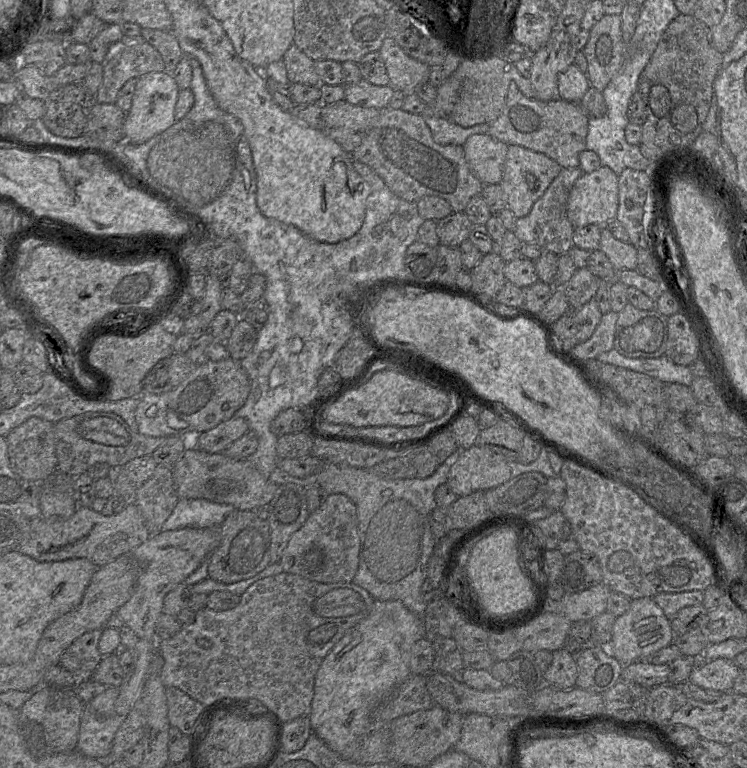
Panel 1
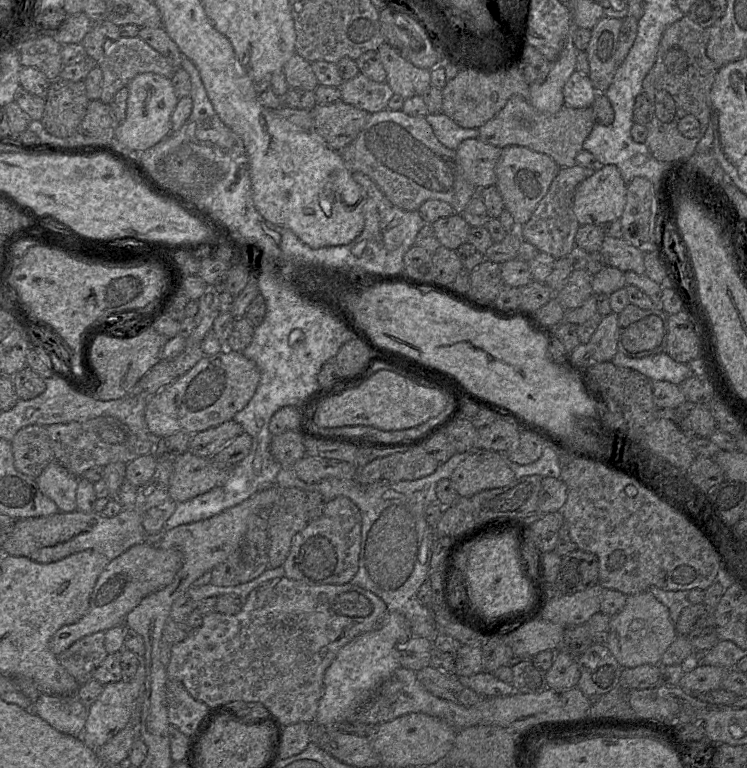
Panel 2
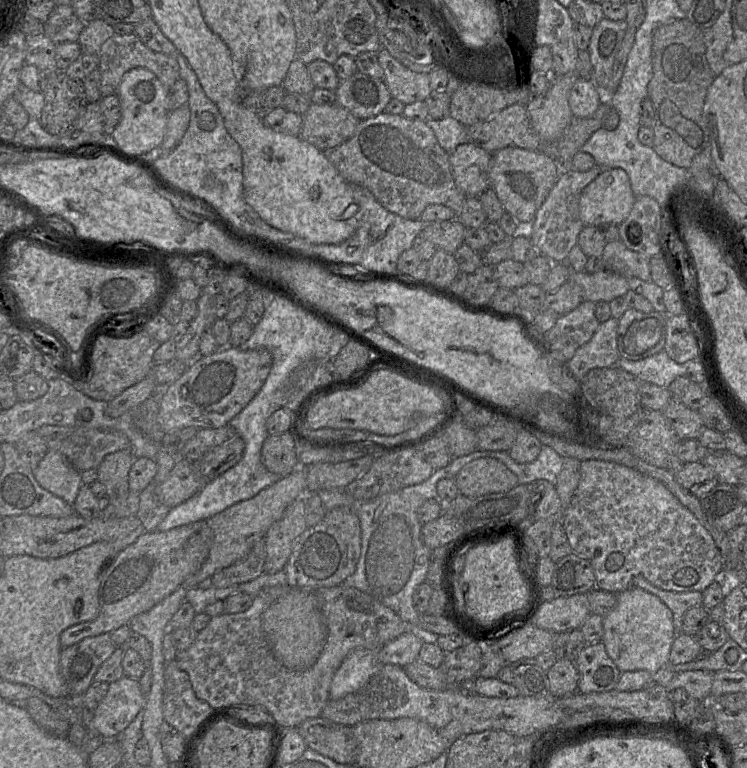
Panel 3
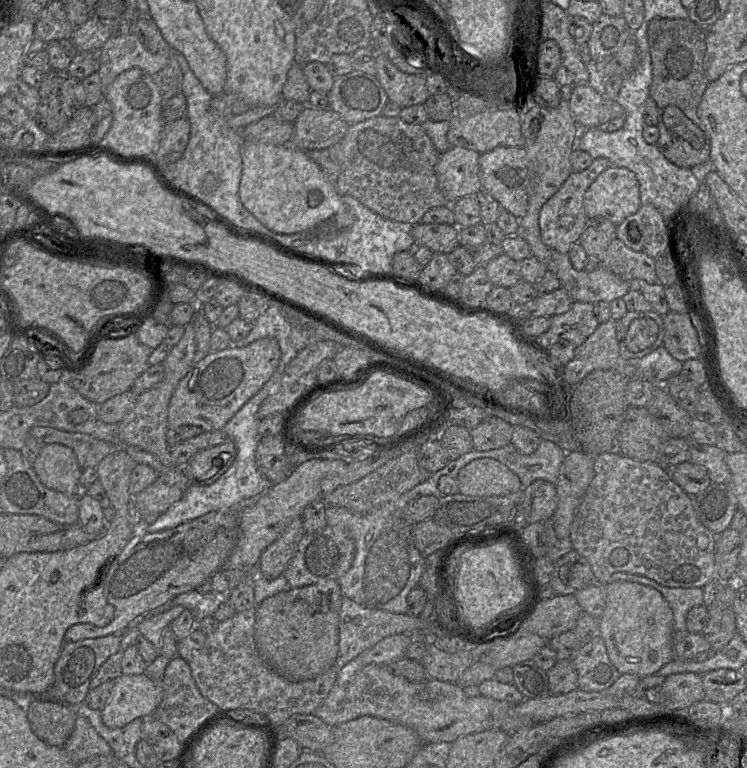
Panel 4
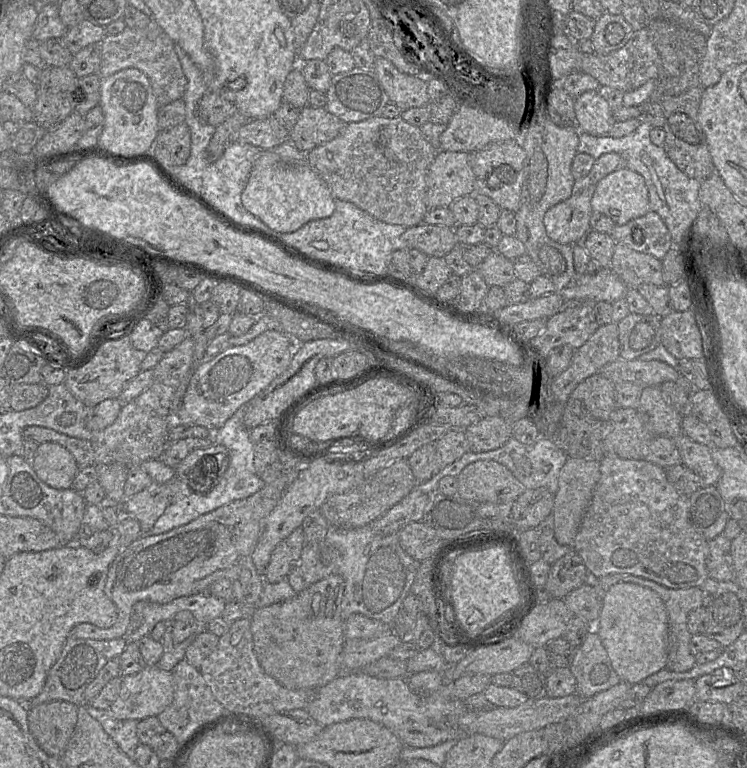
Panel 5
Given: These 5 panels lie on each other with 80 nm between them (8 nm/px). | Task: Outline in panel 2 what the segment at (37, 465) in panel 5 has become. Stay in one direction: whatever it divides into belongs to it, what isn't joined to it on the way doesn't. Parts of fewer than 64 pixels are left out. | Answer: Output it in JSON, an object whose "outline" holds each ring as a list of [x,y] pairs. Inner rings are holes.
{"outline":[[[54,460],[36,478],[36,483],[41,492],[55,502],[58,512],[73,512],[77,510],[76,491],[79,478]]]}

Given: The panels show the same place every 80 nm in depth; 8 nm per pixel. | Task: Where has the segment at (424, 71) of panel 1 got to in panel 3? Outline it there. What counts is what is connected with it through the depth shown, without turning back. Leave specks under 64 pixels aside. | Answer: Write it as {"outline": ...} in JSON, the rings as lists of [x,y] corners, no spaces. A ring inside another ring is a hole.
{"outline":[[[385,48],[378,51],[378,62],[384,71],[384,82],[392,98],[407,105],[425,101],[430,95],[429,74],[413,72],[391,56]]]}

